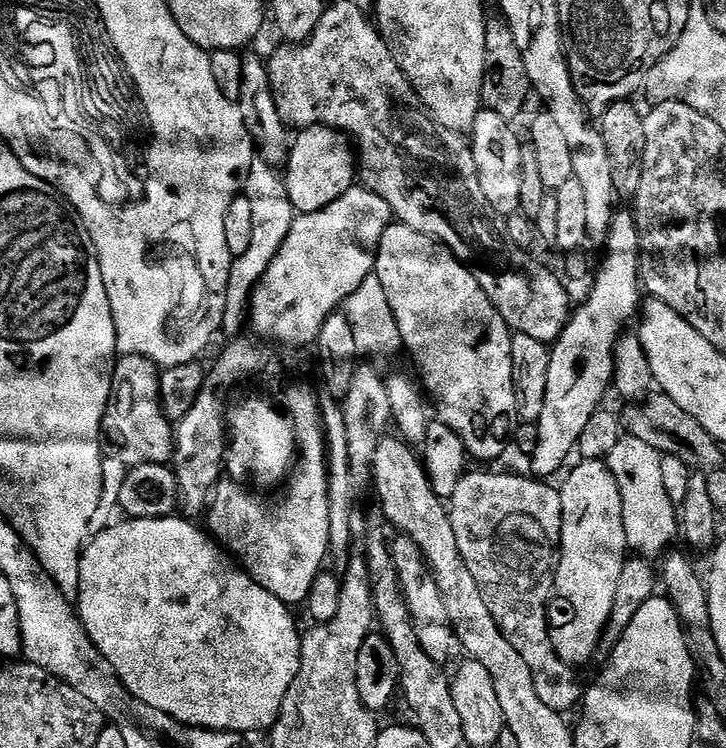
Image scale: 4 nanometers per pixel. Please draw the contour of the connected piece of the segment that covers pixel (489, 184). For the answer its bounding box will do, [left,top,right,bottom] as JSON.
[470,110,524,217]

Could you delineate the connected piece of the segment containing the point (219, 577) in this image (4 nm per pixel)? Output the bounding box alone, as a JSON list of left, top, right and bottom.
[78,515,301,732]

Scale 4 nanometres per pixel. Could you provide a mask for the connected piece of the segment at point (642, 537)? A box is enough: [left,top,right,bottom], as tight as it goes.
[606,434,678,558]

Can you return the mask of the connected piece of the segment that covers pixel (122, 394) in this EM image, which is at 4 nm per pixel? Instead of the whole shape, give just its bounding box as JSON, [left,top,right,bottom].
[103,356,174,466]

